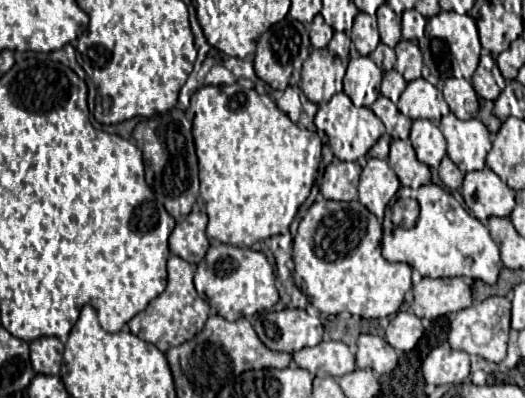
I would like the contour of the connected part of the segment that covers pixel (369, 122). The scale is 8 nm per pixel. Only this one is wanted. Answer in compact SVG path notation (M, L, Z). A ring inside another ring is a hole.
M344 92L334 94L334 98L330 102L318 105L314 123L317 129L323 129L328 136L328 144L330 144L334 156L340 160L346 160L346 162L356 162L358 158L366 156L368 150L384 134L384 126L382 126L382 122L378 122L378 118L374 118L374 112L366 106L356 108Z

